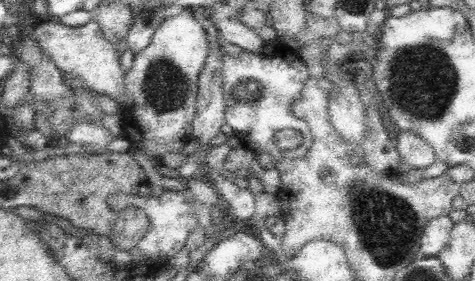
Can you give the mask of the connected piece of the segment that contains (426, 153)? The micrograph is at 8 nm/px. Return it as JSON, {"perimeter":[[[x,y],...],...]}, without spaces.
{"perimeter":[[[399,131],[394,141],[404,169],[426,169],[435,162],[435,153],[421,136],[413,132]]]}

